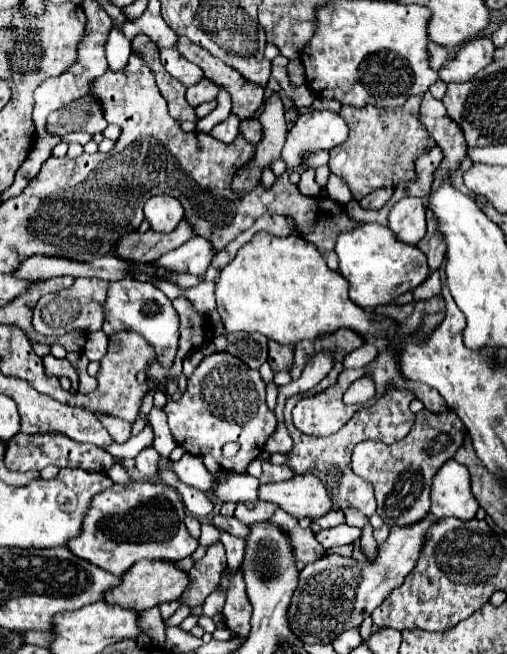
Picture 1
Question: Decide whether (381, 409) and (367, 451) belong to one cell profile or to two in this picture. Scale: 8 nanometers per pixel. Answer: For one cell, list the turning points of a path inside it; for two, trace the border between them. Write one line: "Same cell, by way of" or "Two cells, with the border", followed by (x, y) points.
Two cells, with the border (374, 490), (371, 483), (359, 477), (352, 470), (352, 452), (355, 445), (366, 440), (384, 440), (386, 442), (403, 440), (413, 428), (415, 414)

